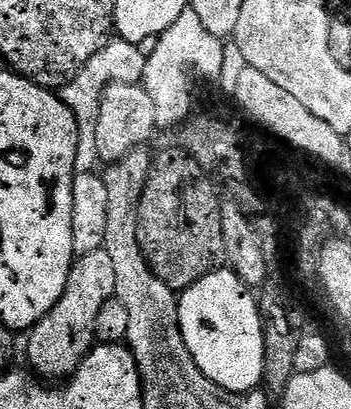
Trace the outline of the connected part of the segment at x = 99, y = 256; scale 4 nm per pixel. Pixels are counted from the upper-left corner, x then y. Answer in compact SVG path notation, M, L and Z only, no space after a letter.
M104 248L76 259L69 270L69 282L65 282L65 294L61 294L57 306L53 306L53 310L26 333L27 360L36 377L47 382L63 382L79 369L97 343L97 314L105 302L115 299L116 286L113 262Z

